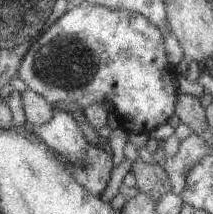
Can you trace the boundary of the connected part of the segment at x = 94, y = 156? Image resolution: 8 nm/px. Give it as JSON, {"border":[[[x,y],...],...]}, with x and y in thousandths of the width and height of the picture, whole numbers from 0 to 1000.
{"border":[[[418,673],[399,724],[371,748],[366,766],[329,766],[277,720],[258,720],[258,729],[310,771],[338,827],[404,893],[469,921],[469,902],[488,893],[512,841],[516,790],[531,780],[521,724],[507,724],[488,701],[446,687],[437,673]]]}

